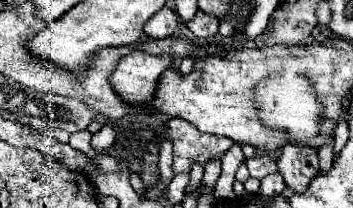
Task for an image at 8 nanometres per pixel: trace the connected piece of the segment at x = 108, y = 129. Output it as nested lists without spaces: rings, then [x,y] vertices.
[[[106,123],[106,125],[102,125],[102,129],[96,135],[92,135],[92,147],[102,151],[102,149],[110,147],[114,143],[114,139],[116,139],[116,131],[112,125]]]

